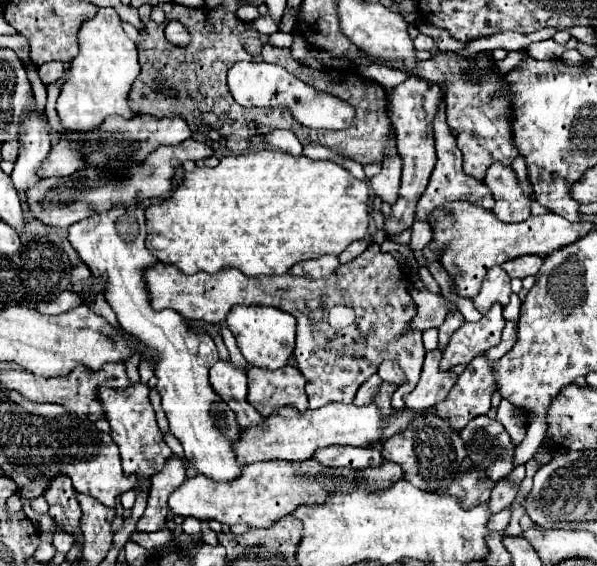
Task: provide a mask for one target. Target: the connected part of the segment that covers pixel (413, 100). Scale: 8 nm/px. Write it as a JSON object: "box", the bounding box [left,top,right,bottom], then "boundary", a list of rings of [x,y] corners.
{"box":[383,77,441,237],"boundary":[[[409,77],[403,85],[399,85],[393,91],[391,107],[389,107],[389,119],[397,133],[397,149],[399,157],[403,159],[403,175],[401,175],[401,187],[397,203],[391,209],[391,215],[385,219],[383,231],[387,237],[399,235],[413,227],[415,221],[415,205],[419,197],[423,195],[429,175],[435,167],[435,139],[433,139],[433,117],[437,113],[437,103],[441,97],[441,89],[437,83],[431,83],[431,97],[429,97],[429,81],[421,77]]]}

